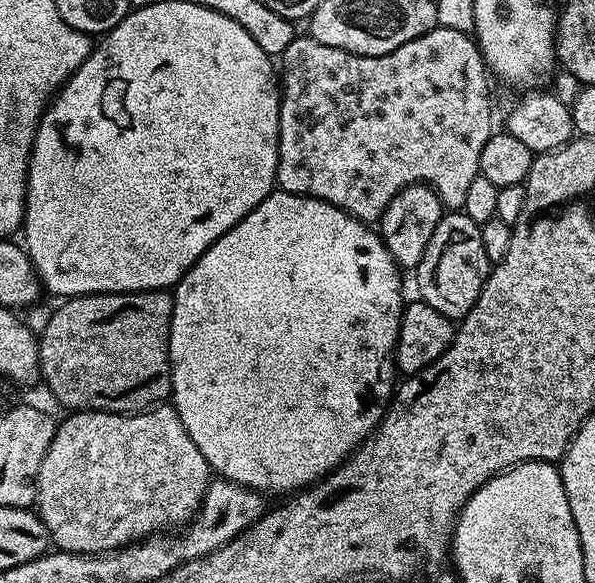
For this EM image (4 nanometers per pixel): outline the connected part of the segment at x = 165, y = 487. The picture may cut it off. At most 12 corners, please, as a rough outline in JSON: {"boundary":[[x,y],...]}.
{"boundary":[[173,404],[74,411],[36,512],[63,553],[185,526],[212,470]]}

